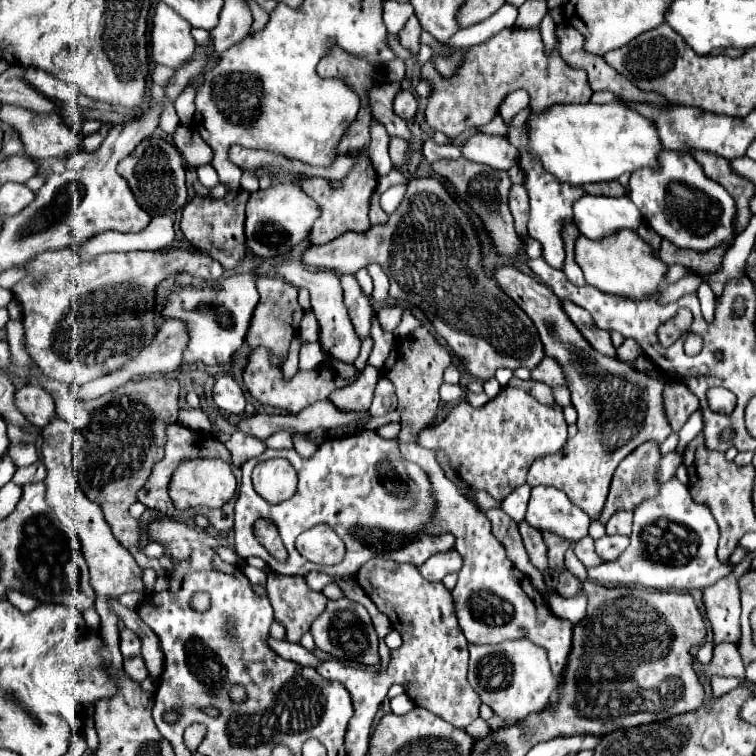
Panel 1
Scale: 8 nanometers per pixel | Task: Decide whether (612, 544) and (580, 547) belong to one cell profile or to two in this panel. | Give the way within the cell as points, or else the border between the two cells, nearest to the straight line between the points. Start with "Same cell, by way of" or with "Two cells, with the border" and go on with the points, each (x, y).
Two cells, with the border (594, 540), (594, 550), (596, 551), (596, 554), (604, 562)

